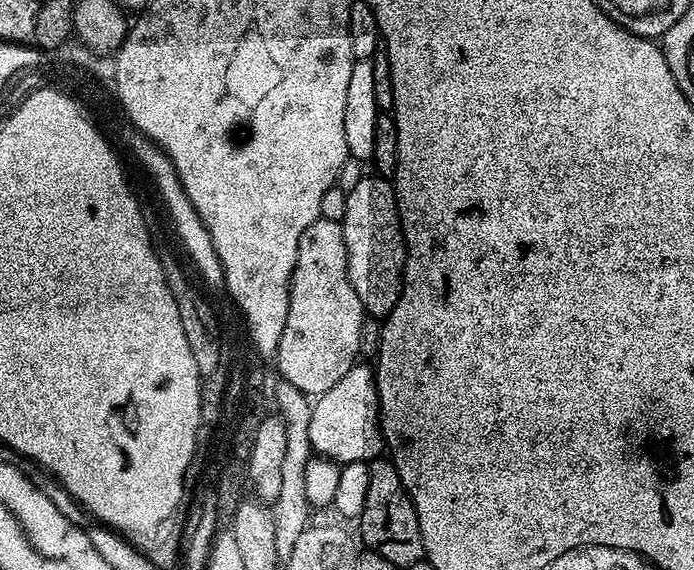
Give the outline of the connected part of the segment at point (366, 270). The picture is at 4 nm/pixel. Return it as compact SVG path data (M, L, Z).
M379 174L364 176L353 188L347 189L346 214L343 218L344 241L348 251L348 277L358 302L362 302L365 313L372 318L387 318L400 297L404 286L404 231L400 229L400 212L396 209L396 190L391 179Z

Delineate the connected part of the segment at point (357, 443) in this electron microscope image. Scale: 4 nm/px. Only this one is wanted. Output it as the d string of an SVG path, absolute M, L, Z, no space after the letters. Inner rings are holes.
M358 362L326 394L311 405L308 418L308 442L311 449L339 464L350 461L371 463L379 459L386 445L380 430L379 400L375 371Z

